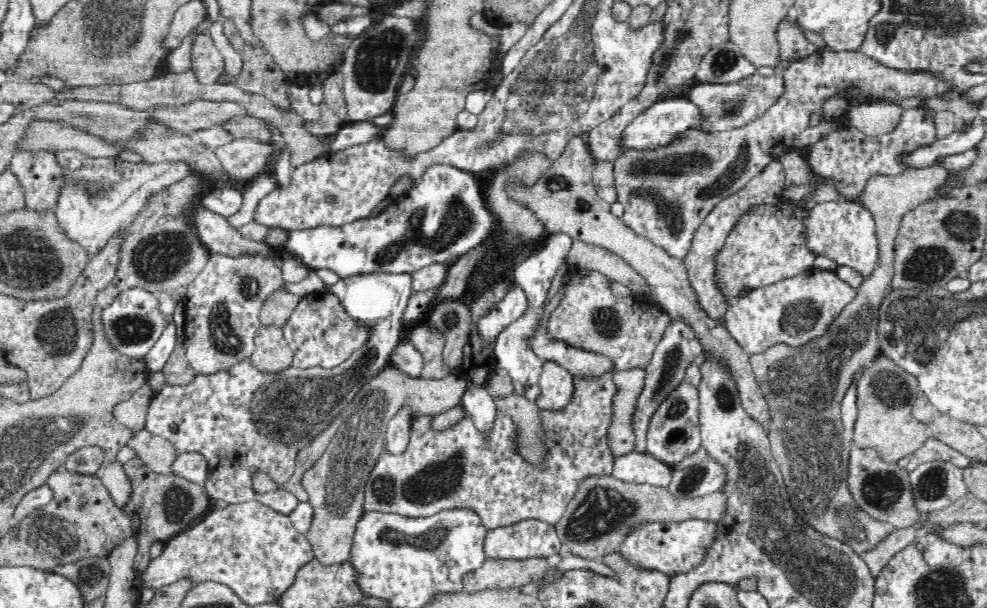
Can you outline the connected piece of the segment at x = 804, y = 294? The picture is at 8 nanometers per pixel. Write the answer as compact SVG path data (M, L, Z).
M814 266L811 270L778 279L754 288L747 295L731 301L725 313L725 326L746 354L758 354L775 343L803 346L826 331L827 324L836 318L855 296L855 289L836 271Z

